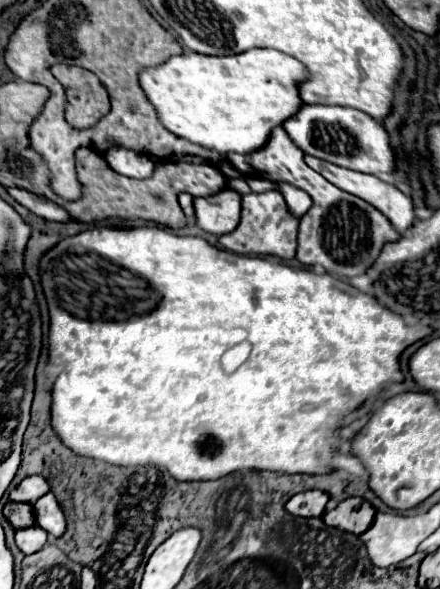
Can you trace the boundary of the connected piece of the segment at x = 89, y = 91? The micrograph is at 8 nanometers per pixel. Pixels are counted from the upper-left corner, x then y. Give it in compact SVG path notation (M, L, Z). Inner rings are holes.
M53 65L51 73L63 83L67 91L67 121L73 127L91 127L103 115L109 113L107 109L107 89L87 69L73 67L73 65Z

